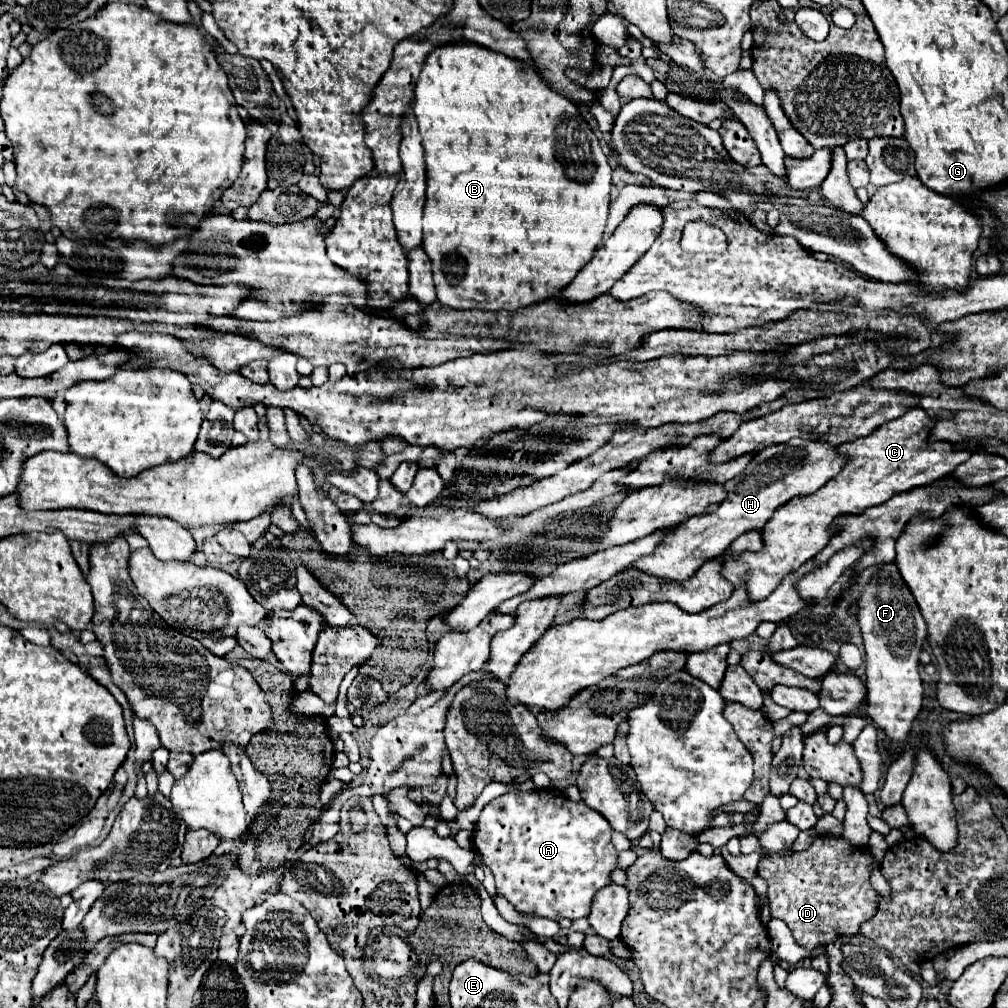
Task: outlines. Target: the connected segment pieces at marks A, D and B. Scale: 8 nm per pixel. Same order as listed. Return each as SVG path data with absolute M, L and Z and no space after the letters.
M542 788L530 792L508 792L484 806L474 828L474 850L496 876L498 896L504 896L518 912L542 916L550 920L584 918L592 908L596 892L612 884L612 870L618 866L618 852L610 842L612 828L604 816L588 808L584 802L574 802L562 790Z
M818 836L808 850L794 854L770 854L758 864L758 874L768 882L772 918L788 924L794 940L808 952L830 944L840 936L858 934L860 924L874 916L878 906L878 892L870 886L870 856L864 848L848 844L840 836Z
M454 42L442 44L434 48L418 76L414 88L414 114L420 126L422 146L426 152L426 206L424 206L424 240L422 248L432 260L434 284L438 302L456 308L456 310L518 310L522 306L542 302L546 298L558 296L562 288L566 288L572 278L590 262L594 250L598 248L606 218L608 218L608 204L610 204L610 190L612 190L612 166L608 156L602 152L598 138L590 124L582 118L578 106L568 98L560 96L556 90L544 82L540 72L532 68L528 62L520 62L516 58L504 56L500 52L492 52L490 48L472 44L472 42Z

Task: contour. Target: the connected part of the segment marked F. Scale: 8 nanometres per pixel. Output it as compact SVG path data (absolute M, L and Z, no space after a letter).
M884 562L870 578L866 590L858 600L858 626L866 648L866 688L868 688L868 716L874 726L884 730L894 742L892 752L902 748L912 720L922 708L922 680L920 680L920 652L928 640L928 626L910 592L896 562Z

